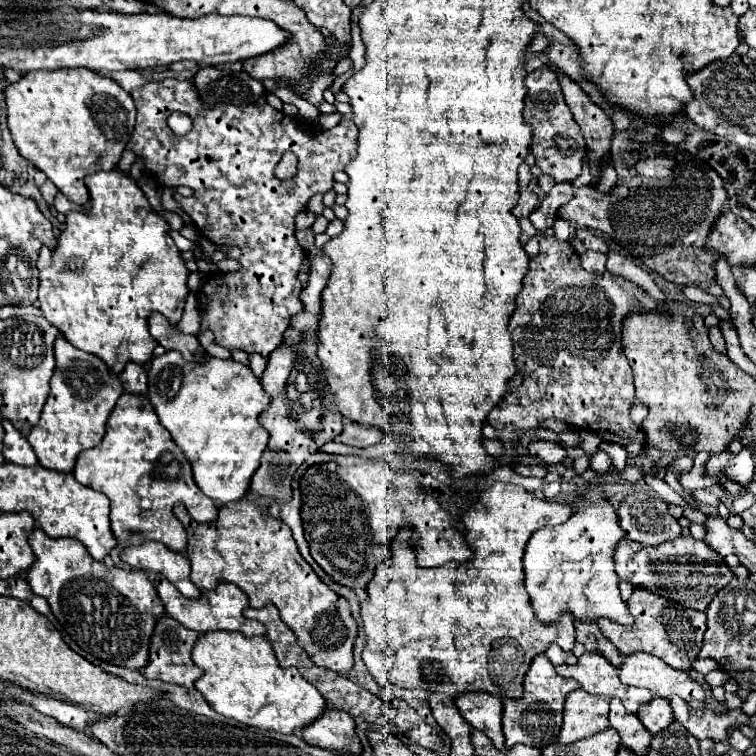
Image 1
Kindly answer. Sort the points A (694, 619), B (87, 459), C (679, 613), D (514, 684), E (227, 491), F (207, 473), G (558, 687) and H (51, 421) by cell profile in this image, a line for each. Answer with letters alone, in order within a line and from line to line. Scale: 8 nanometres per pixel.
A C
B
D
E F
G
H

